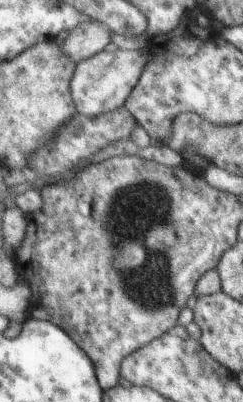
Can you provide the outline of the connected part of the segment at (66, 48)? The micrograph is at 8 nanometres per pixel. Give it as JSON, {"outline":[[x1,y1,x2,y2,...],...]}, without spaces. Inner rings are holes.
{"outline":[[93,20,71,31,61,49,64,56,78,64,103,50,111,41,112,32,99,20]]}

